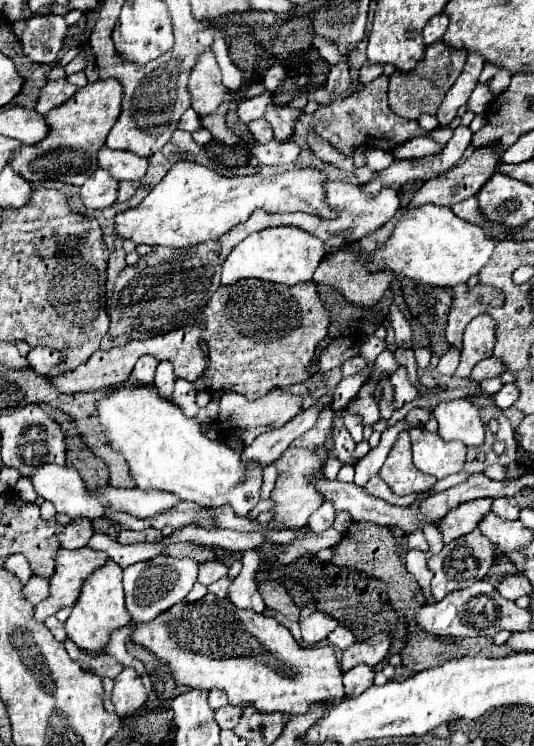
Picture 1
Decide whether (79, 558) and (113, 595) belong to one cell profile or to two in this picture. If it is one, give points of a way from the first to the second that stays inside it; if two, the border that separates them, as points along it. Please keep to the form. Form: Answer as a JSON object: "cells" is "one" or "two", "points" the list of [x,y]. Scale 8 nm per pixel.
{"cells":"two","points":[[72,608],[78,602],[84,581],[92,573],[104,567],[109,560]]}

